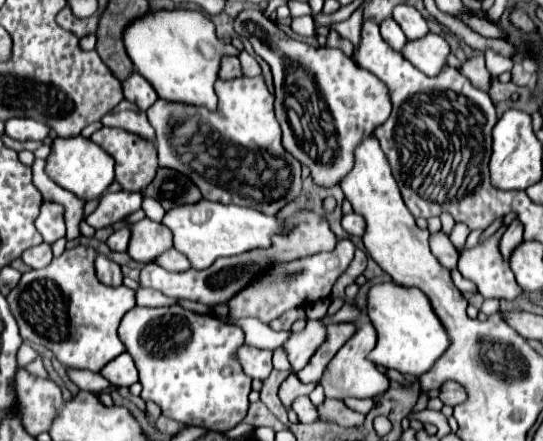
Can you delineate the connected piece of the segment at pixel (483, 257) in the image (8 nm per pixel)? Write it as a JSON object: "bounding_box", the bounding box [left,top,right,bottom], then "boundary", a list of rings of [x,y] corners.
{"bounding_box":[450,225,522,301],"boundary":[[[502,225],[494,235],[490,235],[486,241],[482,241],[482,243],[478,243],[476,247],[472,247],[472,249],[464,249],[462,253],[460,253],[460,259],[458,259],[458,269],[452,269],[450,273],[452,273],[452,281],[454,281],[454,285],[462,291],[462,293],[474,293],[476,291],[476,285],[478,285],[478,291],[484,295],[484,297],[494,297],[494,299],[506,299],[506,301],[512,301],[512,299],[516,299],[520,293],[522,293],[522,289],[518,287],[518,283],[516,283],[516,279],[514,279],[514,273],[510,271],[510,267],[508,267],[508,263],[504,261],[504,257],[502,257],[502,253],[500,253],[500,249],[498,249],[498,245],[500,245],[500,237],[502,237],[502,233],[506,231],[506,225]]]}

